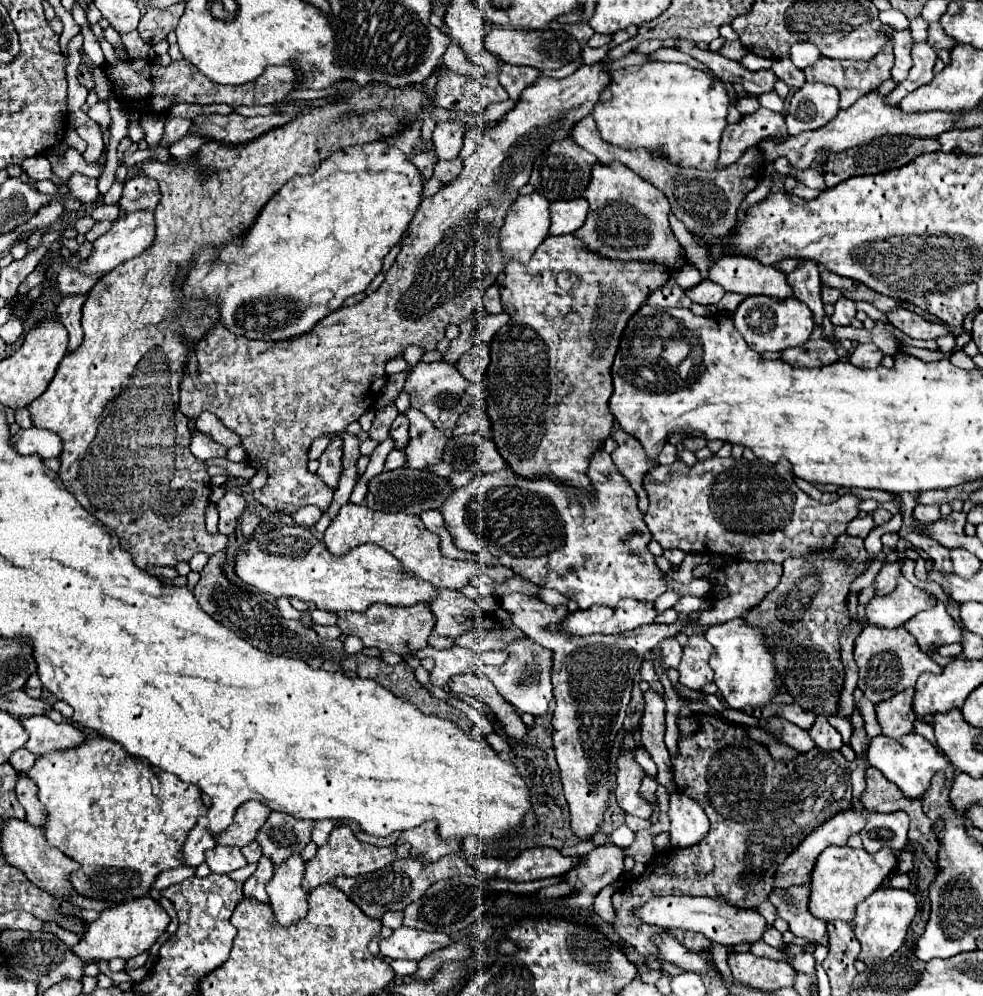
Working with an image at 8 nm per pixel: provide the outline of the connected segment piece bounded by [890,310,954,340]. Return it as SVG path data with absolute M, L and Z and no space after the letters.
M892 310L890 312L890 322L902 330L904 334L908 334L910 338L920 338L920 340L936 340L938 336L950 334L954 336L944 324L938 322L928 322L926 318L922 318L920 314L912 312L912 310Z

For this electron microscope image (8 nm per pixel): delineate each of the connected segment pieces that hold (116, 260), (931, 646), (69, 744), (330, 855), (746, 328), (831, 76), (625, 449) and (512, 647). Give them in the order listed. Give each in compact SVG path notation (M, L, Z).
M132 212L126 218L118 218L114 226L102 234L98 240L92 242L92 252L88 258L82 258L78 264L80 274L92 276L92 274L108 274L112 268L120 266L122 262L128 262L142 254L148 244L154 240L154 214L152 212Z
M936 600L936 604L928 612L920 612L912 616L904 624L904 628L916 638L920 650L942 667L952 662L953 659L941 656L938 648L944 644L962 640L960 626L952 620L952 616L946 610L946 604L940 600Z
M30 716L22 720L22 726L30 736L24 746L36 756L56 750L70 750L86 740L74 724L56 724L46 716Z
M338 826L332 830L328 842L324 846L318 848L316 856L306 864L306 876L302 880L302 888L306 894L310 894L316 886L322 884L330 884L334 878L338 876L362 876L362 874L370 874L376 872L388 864L392 864L394 860L404 860L410 854L410 846L402 844L402 846L388 846L388 848L378 848L372 844L362 844L356 840L354 832L348 826Z
M748 296L738 304L732 318L746 344L756 352L782 352L790 346L800 346L810 338L814 328L812 312L796 298L776 300L770 296Z
M892 44L884 46L884 50L880 54L876 54L876 58L872 58L870 62L852 62L852 60L834 60L834 58L826 58L822 56L816 64L808 66L804 70L806 80L808 82L822 82L822 84L832 84L838 88L840 92L840 108L848 108L854 104L854 100L862 98L864 94L868 94L870 90L874 90L876 86L880 86L884 80L890 78L890 68L894 62L894 54L892 54Z
M614 422L614 428L612 428L610 436L618 444L618 448L612 452L614 464L628 478L628 482L632 484L632 488L636 490L638 496L646 494L644 488L642 488L642 478L654 464L644 458L644 450L642 450L640 442L632 434L620 430L620 426L616 422Z
M528 636L512 640L504 652L508 654L508 660L502 666L486 666L480 668L480 674L484 674L488 680L494 682L498 692L520 712L528 712L534 716L542 716L548 712L550 702L554 700L552 694L552 650L544 646L536 646L536 642Z

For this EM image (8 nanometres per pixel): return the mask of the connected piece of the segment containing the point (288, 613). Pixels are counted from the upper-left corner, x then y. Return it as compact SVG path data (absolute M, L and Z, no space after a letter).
M286 596L276 598L276 610L278 610L278 614L280 614L280 616L290 618L290 620L298 620L298 618L301 618L302 616L301 612L294 610L294 608L290 606L290 602L288 602L288 598L286 598Z

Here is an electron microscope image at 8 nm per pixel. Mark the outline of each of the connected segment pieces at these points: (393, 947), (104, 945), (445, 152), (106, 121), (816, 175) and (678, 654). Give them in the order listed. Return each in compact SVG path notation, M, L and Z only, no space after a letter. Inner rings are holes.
M400 926L398 930L392 932L390 938L380 940L380 954L390 956L394 960L420 962L424 956L432 954L434 950L446 948L448 944L450 944L448 934L424 932L424 930Z
M144 896L144 898L128 900L114 908L102 910L100 916L88 926L88 930L84 932L84 936L72 950L82 960L92 960L92 958L94 960L112 960L112 958L128 960L152 948L152 944L164 934L168 924L170 924L170 916L154 898Z
M450 122L436 124L436 130L432 134L434 150L438 160L454 160L462 148L462 130L460 126L452 126Z
M98 102L94 106L90 107L87 114L95 122L98 122L101 132L105 131L111 122L111 117L105 102Z
M792 168L792 176L796 178L796 182L802 182L806 184L808 188L826 188L824 184L824 178L820 174L820 170L816 168L806 168L806 170L798 170L798 168Z
M668 638L668 642L660 644L660 658L666 668L678 668L682 658L682 646L676 642L676 638Z

